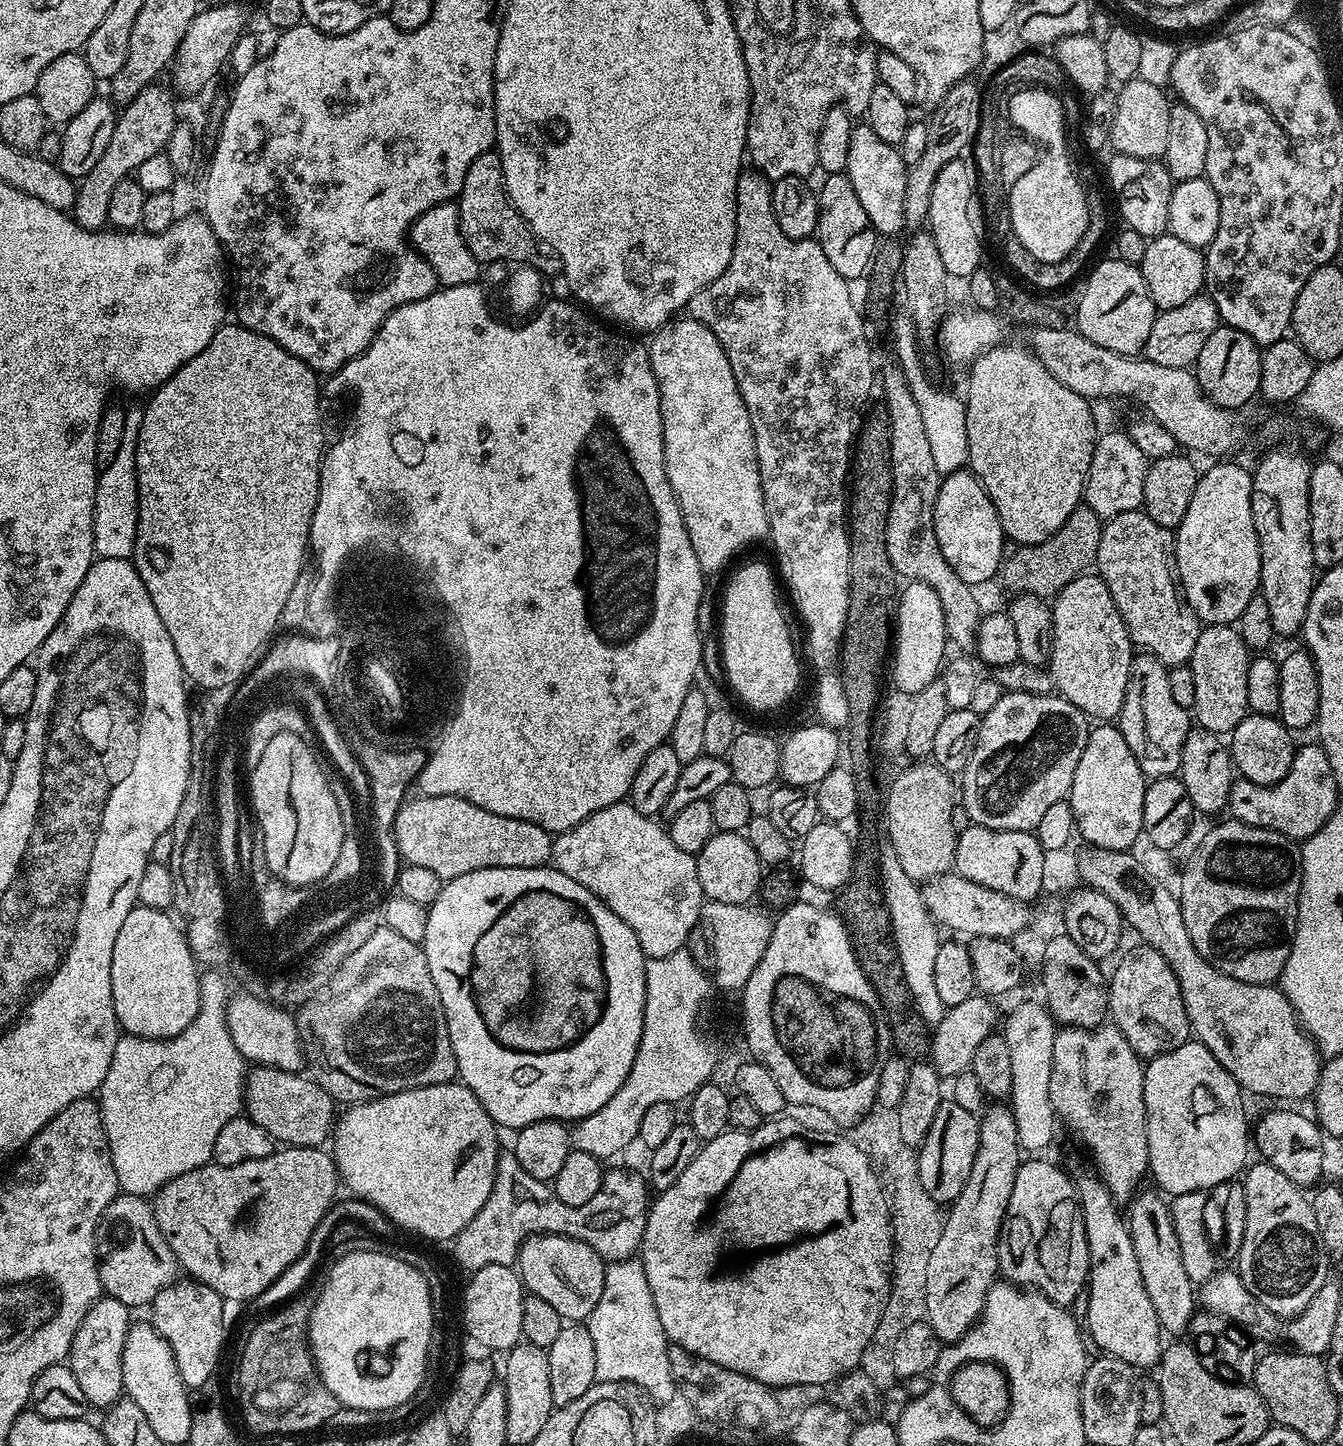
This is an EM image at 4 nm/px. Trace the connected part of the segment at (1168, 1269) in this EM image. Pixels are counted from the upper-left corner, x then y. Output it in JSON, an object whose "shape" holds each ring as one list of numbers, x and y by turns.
{"shape":[[1137,1191,1130,1201,1128,1212,1126,1210,1138,1270,1142,1270,1142,1286,1146,1286,1146,1294,1150,1294,1150,1302,1154,1305,1154,1314,1158,1314,1161,1329,1165,1333,1187,1333,1198,1311,1198,1292,1182,1266,1182,1253,1178,1251,1178,1234,1174,1234,1169,1201,1159,1191,1144,1191]]}

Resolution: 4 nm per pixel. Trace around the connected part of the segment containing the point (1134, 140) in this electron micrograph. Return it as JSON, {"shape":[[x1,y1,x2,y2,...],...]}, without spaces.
{"shape":[[1139,78,1119,85,1110,141,1113,153,1143,160,1160,160,1166,154,1166,134,1170,134,1172,109,1167,95,1169,93,1164,88,1142,82]]}

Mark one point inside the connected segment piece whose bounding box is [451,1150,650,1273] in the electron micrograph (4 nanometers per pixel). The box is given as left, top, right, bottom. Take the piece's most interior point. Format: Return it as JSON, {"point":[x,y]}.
{"point":[613,1223]}

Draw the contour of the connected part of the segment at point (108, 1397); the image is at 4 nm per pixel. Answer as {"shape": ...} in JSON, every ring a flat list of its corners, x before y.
{"shape":[[104,1294,90,1306,86,1318,82,1318,82,1326,78,1326,78,1334,74,1334,66,1363,72,1369,74,1378,78,1378,78,1387,82,1389,82,1394,86,1394,93,1409,107,1410,121,1399,124,1391,122,1348,126,1346,126,1334,130,1327,128,1316,130,1309,125,1304]]}

